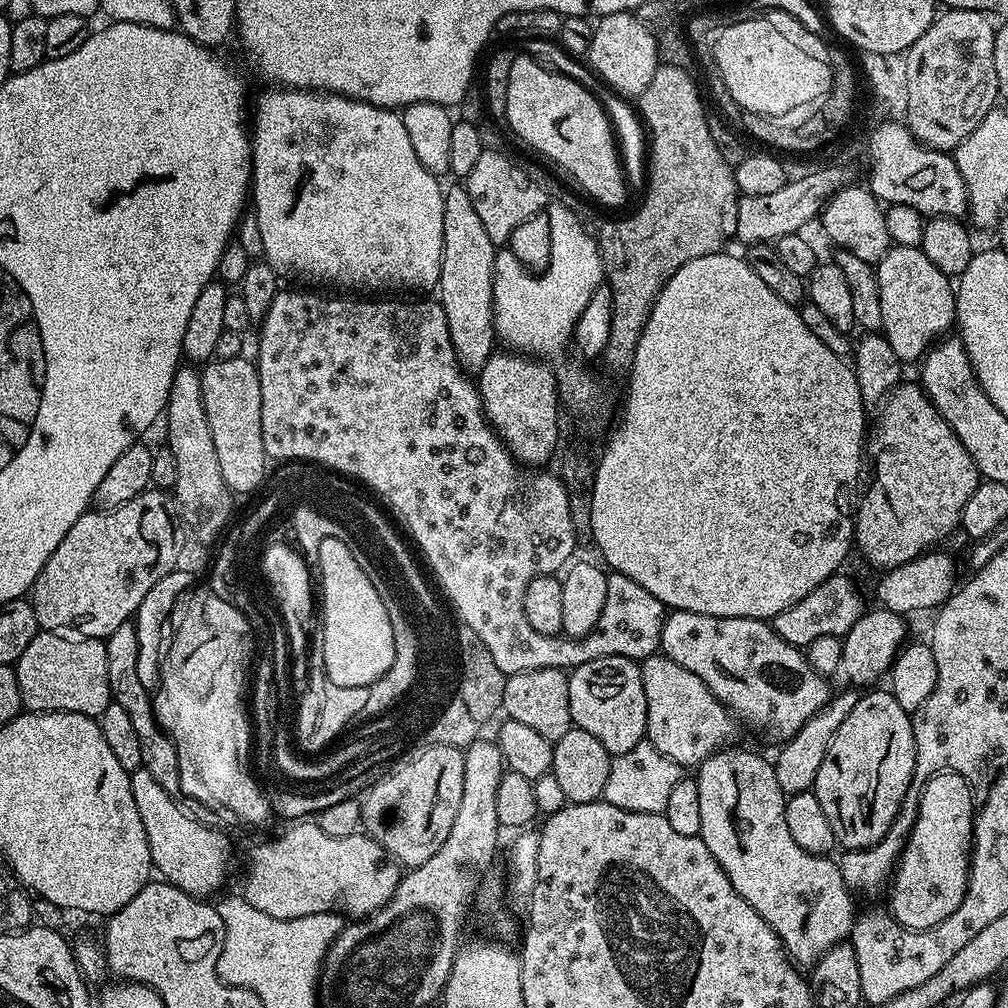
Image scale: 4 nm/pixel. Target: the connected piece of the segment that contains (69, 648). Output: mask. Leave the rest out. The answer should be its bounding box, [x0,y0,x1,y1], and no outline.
[14,631,113,718]

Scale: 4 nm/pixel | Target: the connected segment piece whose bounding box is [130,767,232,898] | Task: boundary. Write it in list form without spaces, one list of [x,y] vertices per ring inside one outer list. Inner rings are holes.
[[[139,768],[131,773],[130,790],[138,806],[138,818],[142,818],[142,830],[146,830],[146,842],[150,846],[152,867],[160,872],[167,883],[197,898],[208,898],[224,884],[228,876],[228,863],[232,860],[232,844],[223,840],[212,828],[183,812],[176,803],[177,797],[166,794],[150,770]]]

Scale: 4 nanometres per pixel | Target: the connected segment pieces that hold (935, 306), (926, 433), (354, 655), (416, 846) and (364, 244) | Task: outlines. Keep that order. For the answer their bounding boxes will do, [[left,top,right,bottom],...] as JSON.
[[875,247,956,362],[854,382,982,570],[318,546,395,688],[360,744,464,869],[250,88,444,294]]

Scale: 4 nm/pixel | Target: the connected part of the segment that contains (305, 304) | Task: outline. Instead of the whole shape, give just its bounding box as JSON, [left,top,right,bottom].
[254,290,666,677]

